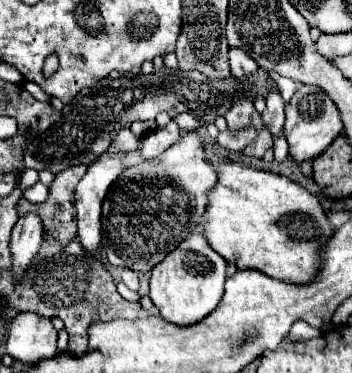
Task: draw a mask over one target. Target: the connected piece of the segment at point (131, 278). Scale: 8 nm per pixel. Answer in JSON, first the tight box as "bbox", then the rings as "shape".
{"bbox":[121,269,139,291],"shape":[[[123,269],[123,271],[121,271],[121,281],[123,281],[131,291],[139,291],[139,277],[137,277],[135,271]]]}

